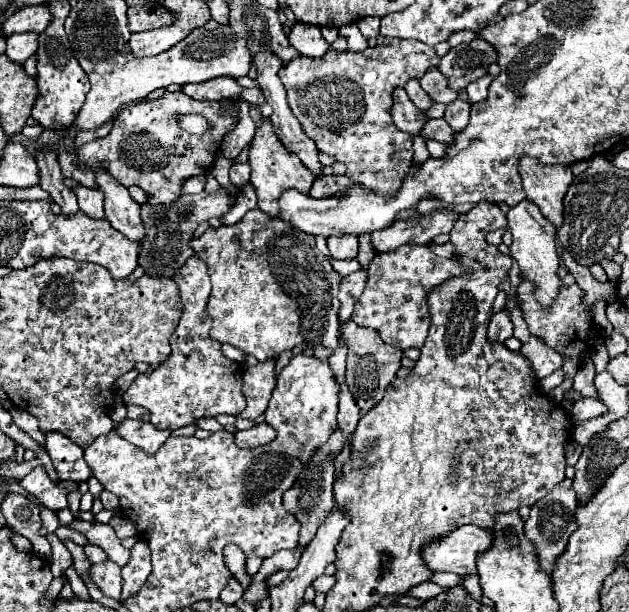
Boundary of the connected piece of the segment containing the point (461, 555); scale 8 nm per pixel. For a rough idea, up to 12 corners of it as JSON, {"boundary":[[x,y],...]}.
{"boundary":[[479,526],[455,528],[423,548],[433,572],[475,574],[493,544]]}

